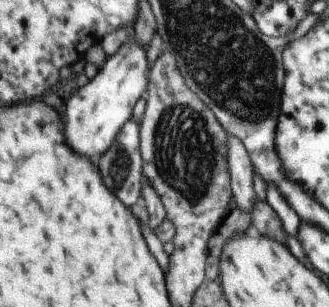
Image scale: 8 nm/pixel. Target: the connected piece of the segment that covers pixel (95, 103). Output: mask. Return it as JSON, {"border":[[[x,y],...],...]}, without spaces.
{"border":[[[134,36],[128,38],[106,59],[95,76],[88,83],[83,83],[68,99],[68,105],[64,109],[64,125],[68,125],[68,145],[72,145],[76,153],[92,159],[96,155],[102,155],[130,117],[134,103],[138,101],[142,91],[147,91],[149,85],[150,66],[146,60],[146,48]]]}

